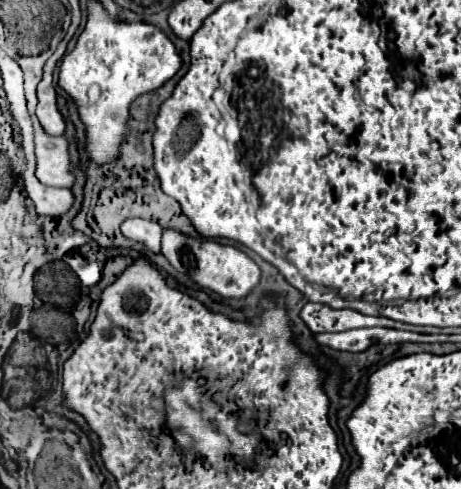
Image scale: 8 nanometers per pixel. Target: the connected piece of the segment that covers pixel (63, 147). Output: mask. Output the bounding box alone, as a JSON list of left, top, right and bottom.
[33,121,75,187]

